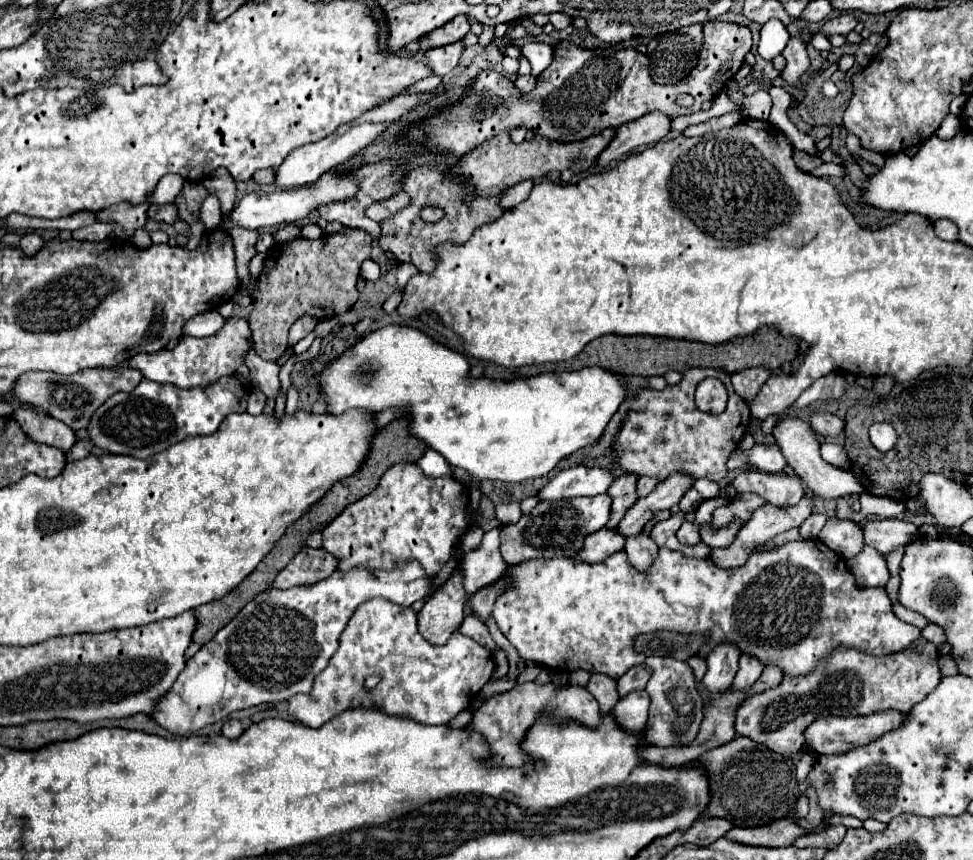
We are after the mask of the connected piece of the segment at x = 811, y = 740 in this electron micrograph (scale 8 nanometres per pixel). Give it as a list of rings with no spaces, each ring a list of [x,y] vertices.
[[[880,712],[880,714],[868,714],[868,716],[852,716],[852,718],[836,718],[836,716],[828,716],[828,718],[818,718],[816,722],[812,722],[806,730],[806,740],[810,750],[814,750],[816,754],[844,754],[848,750],[866,746],[868,742],[882,738],[886,734],[886,730],[896,730],[900,728],[900,722],[904,722],[906,714],[896,714],[896,712]]]

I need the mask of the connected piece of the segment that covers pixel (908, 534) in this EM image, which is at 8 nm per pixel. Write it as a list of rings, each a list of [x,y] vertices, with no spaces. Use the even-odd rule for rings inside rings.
[[[872,520],[864,526],[864,542],[874,546],[884,556],[900,546],[910,544],[920,538],[920,532],[914,524],[902,520]]]

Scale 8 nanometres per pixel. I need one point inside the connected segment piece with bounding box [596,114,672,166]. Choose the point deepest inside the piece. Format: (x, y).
(652, 128)

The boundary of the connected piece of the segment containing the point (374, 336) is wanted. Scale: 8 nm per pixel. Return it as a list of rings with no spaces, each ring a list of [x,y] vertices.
[[[384,326],[360,340],[352,350],[326,364],[318,374],[320,390],[326,394],[328,412],[342,414],[348,408],[368,408],[374,412],[386,408],[406,408],[410,414],[410,432],[424,440],[432,450],[440,452],[452,466],[464,468],[472,476],[472,484],[482,480],[524,482],[546,476],[562,458],[594,444],[614,412],[626,398],[626,382],[620,374],[600,370],[598,366],[576,372],[538,374],[534,378],[518,378],[512,382],[492,382],[486,378],[468,378],[468,360],[434,342],[426,334],[410,326]]]

